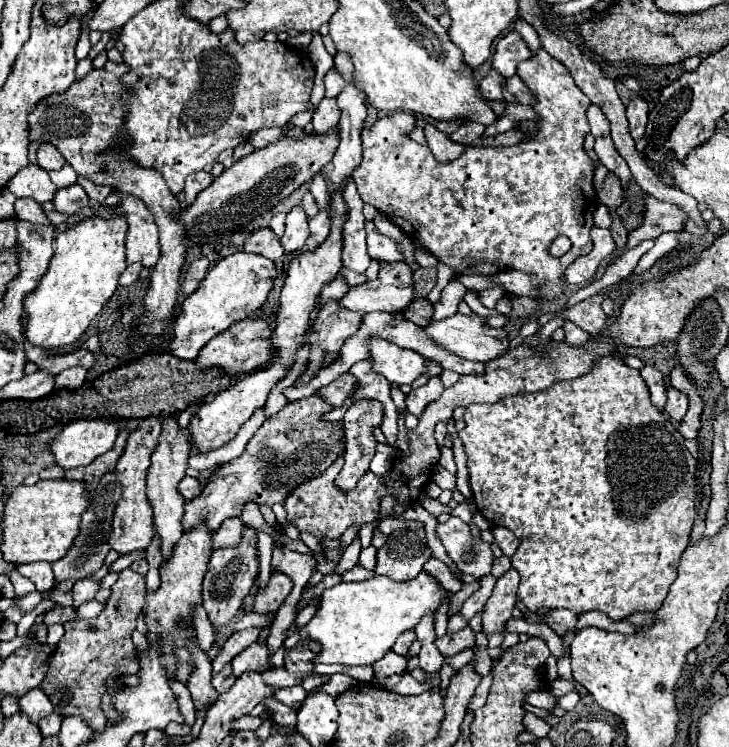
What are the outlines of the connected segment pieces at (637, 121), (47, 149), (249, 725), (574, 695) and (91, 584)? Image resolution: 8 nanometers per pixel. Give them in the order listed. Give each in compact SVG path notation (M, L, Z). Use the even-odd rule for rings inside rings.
M636 98L634 102L630 102L626 108L626 116L630 122L630 136L634 140L640 140L644 136L646 122L648 122L648 106L644 98Z
M40 144L38 152L36 152L36 158L38 158L38 166L46 172L60 170L66 164L64 156L60 154L60 150L54 144Z
M244 714L244 716L240 716L240 718L236 718L236 720L232 722L232 730L256 730L261 724L262 718L260 718L260 716Z
M570 692L567 695L557 698L556 708L562 708L566 711L573 710L580 701L580 696L577 692Z
M78 580L72 588L74 592L74 608L78 608L86 600L94 600L96 592L100 590L100 580Z

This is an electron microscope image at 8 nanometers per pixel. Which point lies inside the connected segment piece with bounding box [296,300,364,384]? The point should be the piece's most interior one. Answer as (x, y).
(334, 325)

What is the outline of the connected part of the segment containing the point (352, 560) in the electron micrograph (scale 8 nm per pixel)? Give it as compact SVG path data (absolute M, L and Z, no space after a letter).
M356 536L356 540L344 550L344 554L342 554L342 562L338 564L338 568L336 568L336 574L342 574L342 572L346 572L346 570L350 570L350 568L354 568L356 564L358 564L358 554L360 554L360 538Z

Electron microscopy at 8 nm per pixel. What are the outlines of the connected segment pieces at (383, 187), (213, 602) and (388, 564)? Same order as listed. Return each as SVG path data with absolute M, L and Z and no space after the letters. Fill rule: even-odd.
M544 48L538 50L538 56L532 56L518 66L518 76L536 94L538 102L534 104L534 110L542 116L538 122L540 130L530 142L520 142L508 148L474 146L466 148L466 152L452 162L438 162L428 146L406 138L414 128L414 116L398 112L380 118L372 128L362 130L364 158L354 172L354 180L358 194L366 204L372 204L376 210L386 214L406 236L434 254L440 262L452 266L456 272L462 274L470 270L484 276L506 270L530 272L536 276L534 282L540 288L540 296L558 296L566 288L562 276L566 266L592 250L590 228L594 206L594 164L582 146L584 136L590 132L586 120L590 100L574 84L570 72ZM558 234L568 236L572 248L564 256L554 258L548 254L548 248Z
M244 528L242 530L242 540L236 546L226 546L218 548L212 554L212 560L208 564L208 572L204 576L204 610L212 622L214 628L220 628L228 622L234 620L238 610L244 604L244 598L252 590L256 576L260 574L260 564L258 564L258 554L256 554L256 544L258 544L258 534L254 528Z
M402 528L388 536L386 544L378 548L378 564L374 574L390 576L398 582L418 576L422 566L432 558L424 528Z

